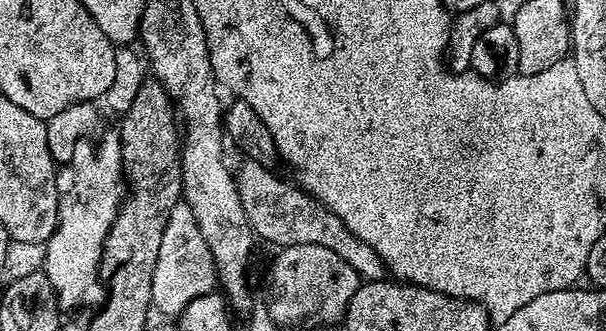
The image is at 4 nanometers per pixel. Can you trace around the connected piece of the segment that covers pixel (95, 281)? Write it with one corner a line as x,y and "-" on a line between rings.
111,134
111,136
105,137
96,148
89,143
91,142
78,143
72,152
70,163
64,163
62,167
58,169
55,181
57,182
57,190
59,191
59,221
52,232
52,236
46,240
45,249
47,249
47,253
43,256
44,264
41,264
41,269
43,273
48,276
51,288
54,295
57,297
57,303
60,309
63,310
67,310
67,308
75,308
74,310
79,310
84,306
99,306
104,303
105,288
104,285
99,285
99,263
103,260
103,248
105,252
105,245
108,243
107,235
113,226
113,222
117,218
119,207
123,204
125,195
125,175
123,172
123,158
121,156
121,146
119,145
118,135

